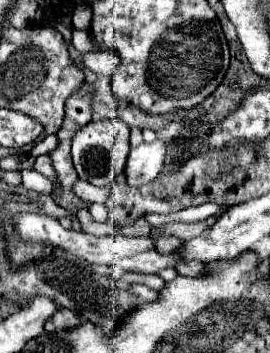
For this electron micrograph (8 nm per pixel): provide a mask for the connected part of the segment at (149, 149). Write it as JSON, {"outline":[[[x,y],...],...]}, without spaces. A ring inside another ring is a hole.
{"outline":[[[154,140],[152,144],[140,144],[132,148],[126,162],[126,180],[130,186],[142,186],[152,182],[164,166],[166,144],[162,140]]]}

